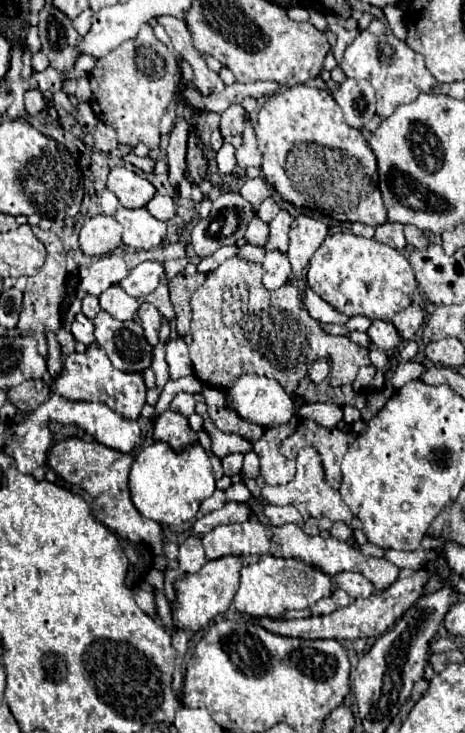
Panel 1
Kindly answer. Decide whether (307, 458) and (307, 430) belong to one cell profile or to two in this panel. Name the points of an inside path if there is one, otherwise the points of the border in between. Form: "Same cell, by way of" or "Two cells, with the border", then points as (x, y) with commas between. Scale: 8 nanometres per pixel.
Two cells, with the border (295, 459), (303, 448), (314, 447), (320, 454), (326, 483), (338, 490)

